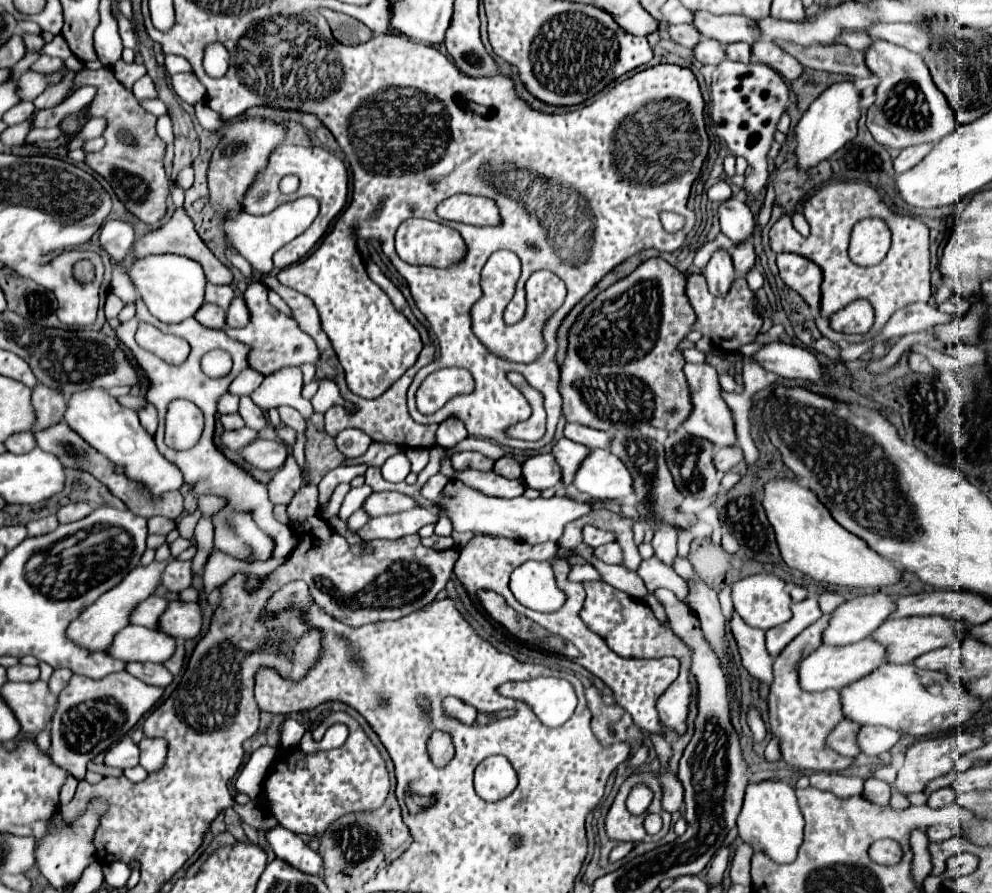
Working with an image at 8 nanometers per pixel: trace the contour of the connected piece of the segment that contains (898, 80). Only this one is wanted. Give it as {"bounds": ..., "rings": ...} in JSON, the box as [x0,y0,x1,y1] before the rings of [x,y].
{"bounds":[865,39,953,149],"rings":[[[875,39],[865,49],[867,67],[881,79],[877,87],[877,101],[869,107],[867,129],[877,143],[885,147],[905,149],[909,145],[919,145],[925,141],[939,141],[953,131],[953,109],[949,107],[945,95],[937,91],[929,69],[919,53],[897,47],[895,43]]]}

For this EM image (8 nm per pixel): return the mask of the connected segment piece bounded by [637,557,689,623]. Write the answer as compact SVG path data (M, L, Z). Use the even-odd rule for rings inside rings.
M651 557L647 561L641 561L641 565L637 570L637 574L643 579L648 589L647 595L643 598L645 603L649 603L657 615L657 619L661 619L661 623L667 619L663 607L659 605L659 601L654 597L654 591L660 587L667 587L675 595L681 603L685 603L685 595L689 595L689 587L687 583L665 563L661 563L657 557Z

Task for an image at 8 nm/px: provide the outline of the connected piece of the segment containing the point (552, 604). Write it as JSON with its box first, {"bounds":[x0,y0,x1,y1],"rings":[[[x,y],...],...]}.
{"bounds":[511,561,566,613],"rings":[[[529,561],[511,575],[511,591],[519,603],[529,609],[549,613],[565,605],[566,595],[557,588],[549,563]]]}

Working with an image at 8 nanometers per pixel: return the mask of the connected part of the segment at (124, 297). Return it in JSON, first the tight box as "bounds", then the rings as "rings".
{"bounds":[111,267,137,303],"rings":[[[117,267],[113,271],[113,281],[111,281],[111,291],[125,303],[135,303],[137,301],[137,293],[129,281],[129,277],[125,275],[125,267]]]}

